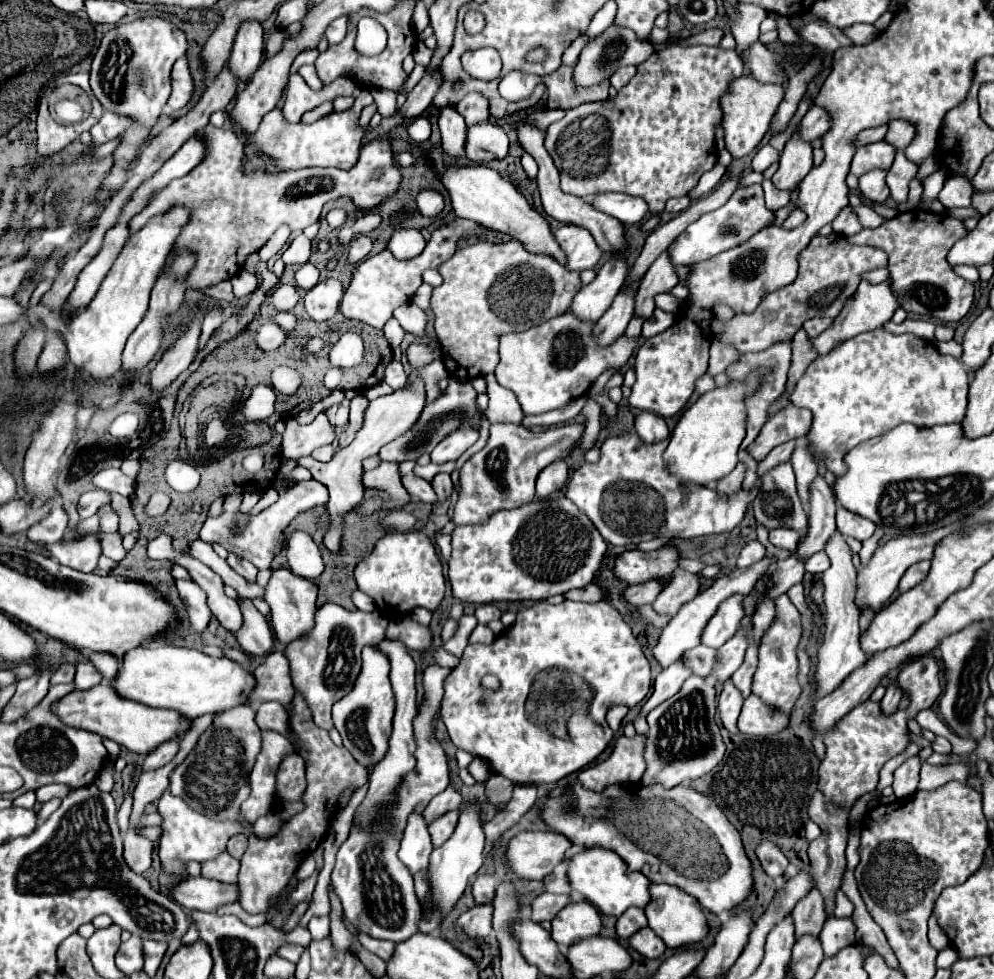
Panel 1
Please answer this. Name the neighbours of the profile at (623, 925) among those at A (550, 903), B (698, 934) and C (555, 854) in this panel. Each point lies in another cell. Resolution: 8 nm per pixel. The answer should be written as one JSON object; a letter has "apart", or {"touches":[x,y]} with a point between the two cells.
{"A":"apart","B":{"touches":[646,917]},"C":"apart"}

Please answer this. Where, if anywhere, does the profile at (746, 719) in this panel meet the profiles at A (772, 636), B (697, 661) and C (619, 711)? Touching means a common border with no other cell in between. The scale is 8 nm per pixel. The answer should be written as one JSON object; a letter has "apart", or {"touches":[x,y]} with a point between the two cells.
{"A":{"touches":[768,704]},"B":"apart","C":"apart"}

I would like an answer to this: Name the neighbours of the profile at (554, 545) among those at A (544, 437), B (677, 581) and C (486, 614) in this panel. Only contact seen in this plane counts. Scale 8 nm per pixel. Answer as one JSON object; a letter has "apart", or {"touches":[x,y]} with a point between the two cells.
{"A":{"touches":[494,514]},"B":"apart","C":{"touches":[485,603]}}

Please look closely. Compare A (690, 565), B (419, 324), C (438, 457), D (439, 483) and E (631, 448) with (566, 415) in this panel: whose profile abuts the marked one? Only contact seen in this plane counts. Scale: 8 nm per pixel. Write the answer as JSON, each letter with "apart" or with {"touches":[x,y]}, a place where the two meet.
{"A":"apart","B":"apart","C":"apart","D":"apart","E":"apart"}

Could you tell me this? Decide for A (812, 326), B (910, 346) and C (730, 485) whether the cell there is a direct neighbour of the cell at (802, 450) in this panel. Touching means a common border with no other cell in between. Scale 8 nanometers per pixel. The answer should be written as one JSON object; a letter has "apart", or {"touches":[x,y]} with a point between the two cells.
{"A":"apart","B":{"touches":[810,451]},"C":"apart"}

